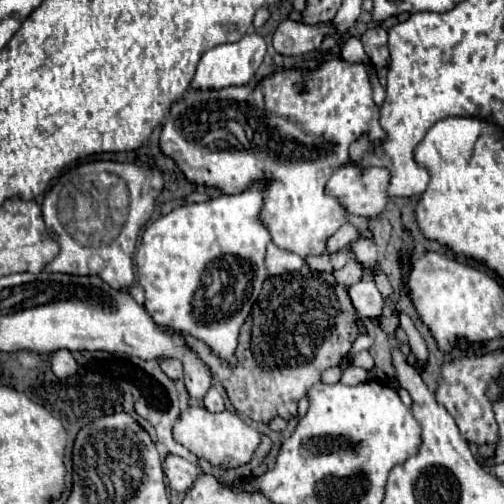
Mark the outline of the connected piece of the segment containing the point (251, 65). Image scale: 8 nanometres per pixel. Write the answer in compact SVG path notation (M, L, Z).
M248 33L236 43L224 43L216 45L210 51L206 51L198 63L196 75L192 79L192 87L198 89L222 89L230 85L248 85L248 81L254 77L256 69L260 67L262 59L266 55L266 41L260 33Z

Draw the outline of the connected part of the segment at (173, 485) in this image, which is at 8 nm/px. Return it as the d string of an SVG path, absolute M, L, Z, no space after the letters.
M166 455L162 467L168 477L168 487L174 491L188 491L198 477L198 467L178 455Z

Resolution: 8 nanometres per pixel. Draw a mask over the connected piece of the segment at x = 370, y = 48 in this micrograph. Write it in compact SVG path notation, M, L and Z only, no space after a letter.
M372 27L368 29L362 37L362 45L366 49L366 55L372 63L374 69L382 69L388 65L390 55L388 55L388 33L382 27Z

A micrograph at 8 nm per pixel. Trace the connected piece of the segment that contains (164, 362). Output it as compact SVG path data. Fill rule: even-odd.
M160 359L160 369L170 379L182 379L182 363L176 359Z

